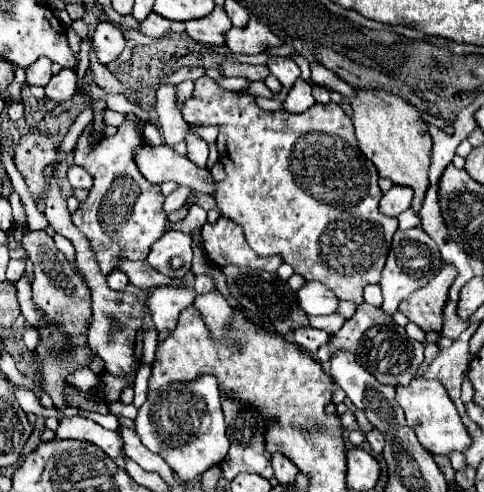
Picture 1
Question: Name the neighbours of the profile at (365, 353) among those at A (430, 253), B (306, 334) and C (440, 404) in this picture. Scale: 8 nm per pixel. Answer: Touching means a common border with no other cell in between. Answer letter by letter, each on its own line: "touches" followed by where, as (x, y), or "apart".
A: touches (385, 312)
B: touches (323, 344)
C: touches (406, 384)

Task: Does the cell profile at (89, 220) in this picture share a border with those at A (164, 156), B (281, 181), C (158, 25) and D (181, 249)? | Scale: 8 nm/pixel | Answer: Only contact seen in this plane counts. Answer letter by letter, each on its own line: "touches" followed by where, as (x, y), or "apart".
A: touches (138, 166)
B: apart
C: apart
D: touches (153, 244)

